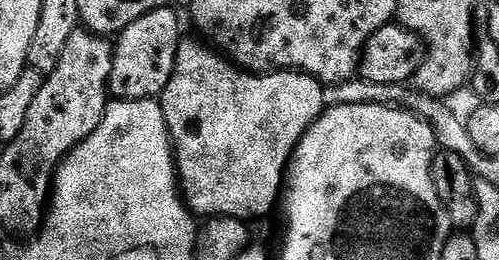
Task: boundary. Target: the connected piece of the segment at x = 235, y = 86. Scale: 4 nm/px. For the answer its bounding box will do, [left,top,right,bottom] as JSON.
[158,39,325,222]

